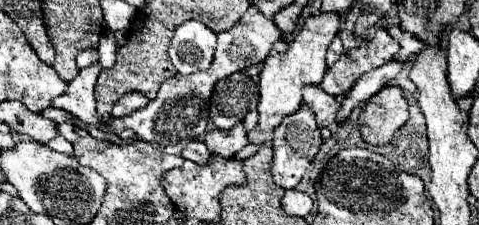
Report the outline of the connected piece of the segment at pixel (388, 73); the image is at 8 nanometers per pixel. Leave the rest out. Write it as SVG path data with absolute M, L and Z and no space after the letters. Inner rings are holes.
M389 61L387 65L383 65L379 69L373 69L371 73L365 73L363 77L359 77L359 81L347 93L347 99L345 99L345 103L341 105L341 109L337 113L337 121L343 121L361 101L369 99L371 95L379 93L385 85L389 85L401 73L401 69L405 65L407 63L403 63L403 61Z

